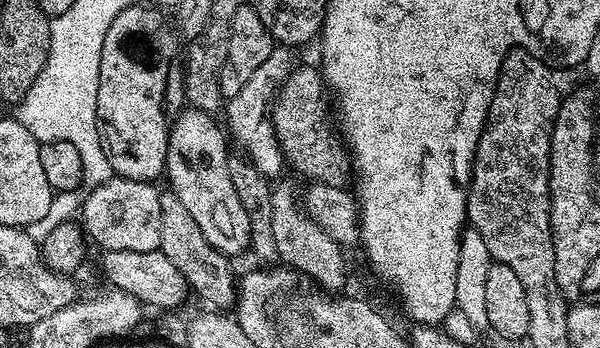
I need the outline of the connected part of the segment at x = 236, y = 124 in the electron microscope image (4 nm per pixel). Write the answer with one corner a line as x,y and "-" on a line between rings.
275,47
272,55
268,55
268,59
264,59
262,66
252,74
252,79
248,79
242,90
236,91
236,95
228,98
224,105
224,125
233,144
235,141
243,149
239,150
267,179
277,178
277,173
284,169
282,148
274,134
274,125
270,122
270,110
274,98
278,96
278,89
296,67
296,60
290,53
293,52
289,48

